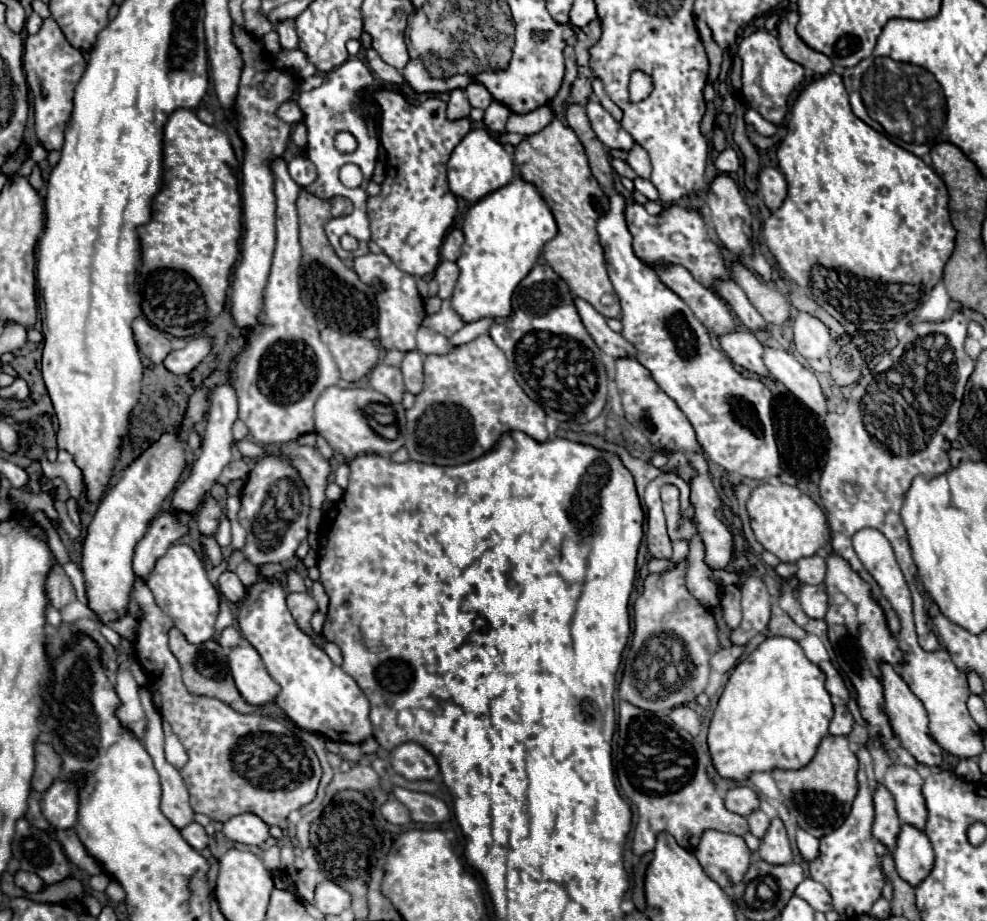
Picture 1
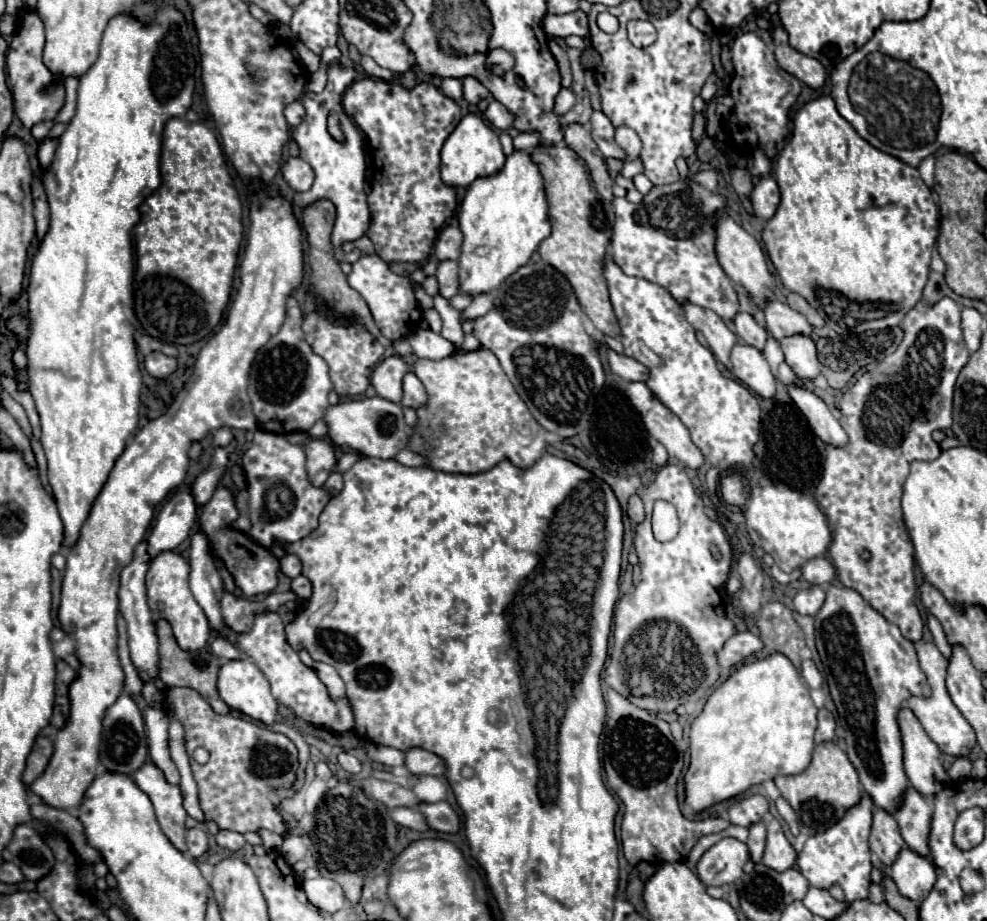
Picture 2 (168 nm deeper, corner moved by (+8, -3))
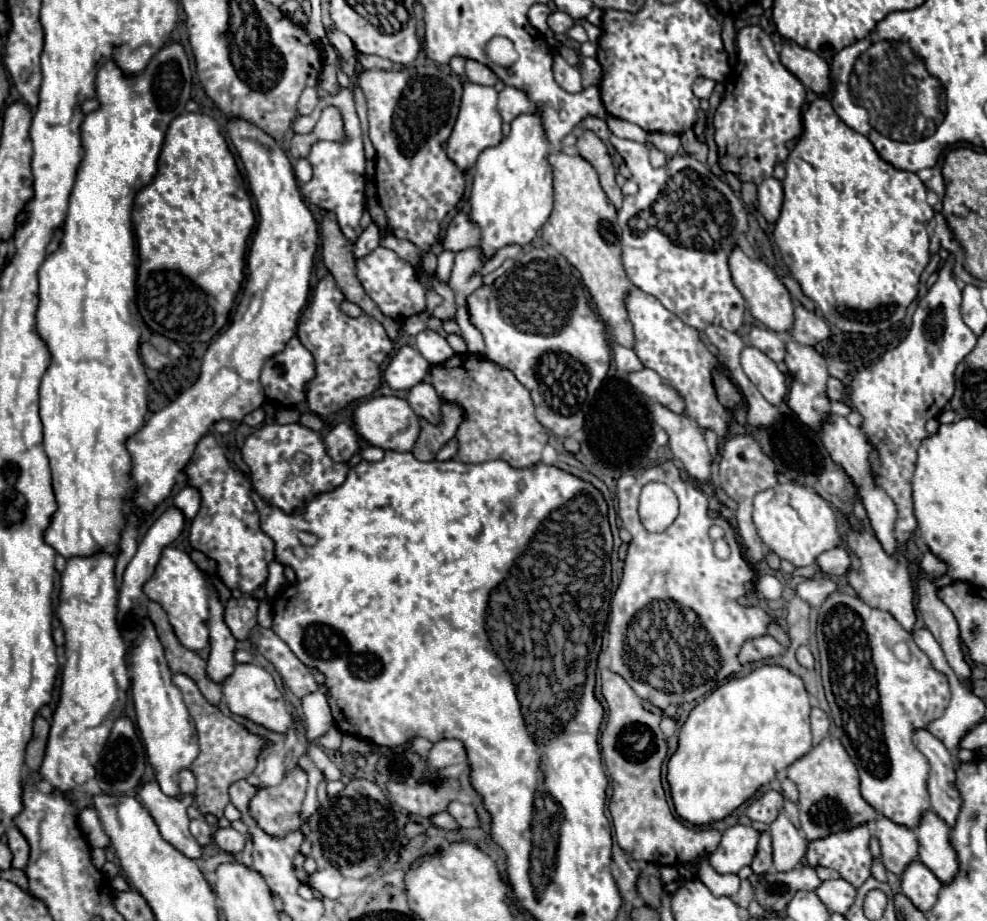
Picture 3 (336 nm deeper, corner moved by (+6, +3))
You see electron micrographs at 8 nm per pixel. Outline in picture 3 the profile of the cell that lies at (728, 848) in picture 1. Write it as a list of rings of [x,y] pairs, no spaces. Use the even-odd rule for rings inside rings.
[[[747,825],[729,827],[717,849],[709,855],[709,863],[717,873],[737,873],[741,867],[751,865],[759,841],[759,831]]]

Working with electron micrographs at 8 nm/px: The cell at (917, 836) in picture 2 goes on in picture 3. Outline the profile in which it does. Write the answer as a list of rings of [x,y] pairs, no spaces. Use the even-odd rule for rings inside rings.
[[[925,811],[919,825],[915,827],[915,835],[919,841],[919,861],[925,863],[941,883],[951,881],[951,877],[955,877],[959,869],[955,851],[947,841],[947,829],[949,825],[933,811]]]

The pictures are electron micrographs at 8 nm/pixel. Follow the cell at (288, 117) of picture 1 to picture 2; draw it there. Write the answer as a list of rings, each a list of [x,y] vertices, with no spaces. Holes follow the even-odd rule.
[[[293,101],[291,105],[287,105],[285,117],[287,117],[287,123],[291,127],[295,127],[297,123],[301,123],[301,119],[305,119],[305,107],[303,107],[303,103],[301,101]]]

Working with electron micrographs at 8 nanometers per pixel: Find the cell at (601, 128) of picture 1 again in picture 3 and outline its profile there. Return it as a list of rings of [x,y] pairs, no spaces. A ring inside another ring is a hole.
[[[615,135],[609,141],[639,185],[635,195],[625,197],[619,211],[619,225],[623,229],[621,257],[631,283],[657,297],[697,331],[711,323],[737,331],[743,323],[745,299],[731,281],[727,257],[747,231],[743,203],[723,179],[715,177],[707,165],[691,155],[675,155],[667,165],[653,169],[643,143],[631,143]]]

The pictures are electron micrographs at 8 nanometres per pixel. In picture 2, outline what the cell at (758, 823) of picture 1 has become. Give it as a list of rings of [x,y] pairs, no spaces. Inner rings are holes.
[[[753,823],[749,827],[747,845],[749,845],[749,851],[751,851],[751,861],[753,863],[761,861],[761,855],[765,851],[765,835],[767,835],[767,829],[765,829],[763,823]]]

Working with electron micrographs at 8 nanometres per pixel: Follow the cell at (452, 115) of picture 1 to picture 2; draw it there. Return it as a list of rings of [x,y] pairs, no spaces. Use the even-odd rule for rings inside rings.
[[[443,79],[441,91],[443,91],[447,97],[459,101],[459,99],[463,97],[463,85],[461,85],[461,79]]]

